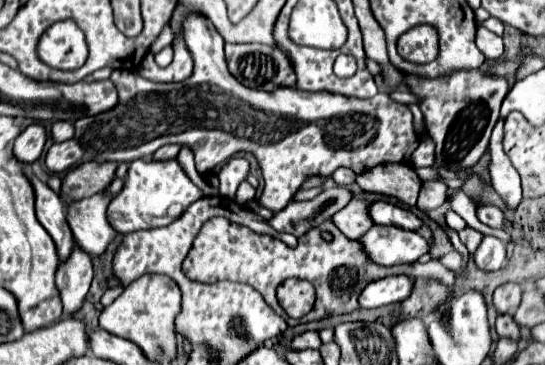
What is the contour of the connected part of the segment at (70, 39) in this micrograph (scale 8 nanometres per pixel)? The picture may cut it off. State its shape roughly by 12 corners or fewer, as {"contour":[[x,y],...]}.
{"contour":[[58,21],[41,36],[47,65],[73,71],[87,61],[75,21]]}

